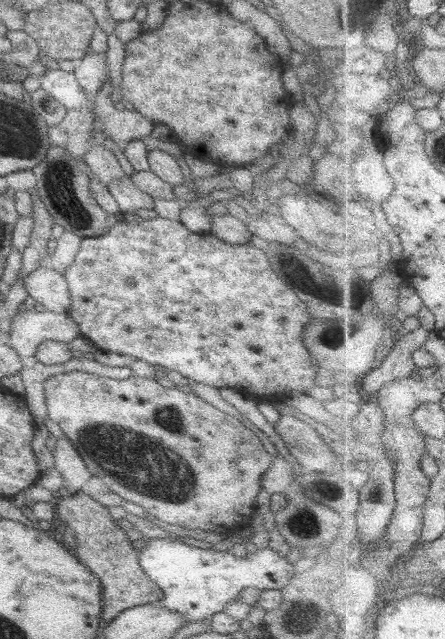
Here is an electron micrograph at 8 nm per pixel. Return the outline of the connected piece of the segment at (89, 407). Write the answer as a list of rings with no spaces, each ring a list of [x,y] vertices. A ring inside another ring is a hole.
[[[72,370],[47,378],[44,382],[44,395],[45,407],[47,407],[46,418],[55,422],[63,432],[63,436],[73,443],[73,447],[83,459],[90,476],[99,478],[120,499],[142,507],[150,518],[155,517],[167,524],[173,524],[175,527],[180,526],[193,531],[211,531],[219,533],[221,536],[232,536],[233,532],[250,523],[255,513],[256,498],[261,489],[261,475],[270,467],[272,455],[263,449],[259,438],[233,415],[217,410],[193,393],[179,391],[173,385],[163,387],[157,381],[145,377],[129,377],[119,380]]]

